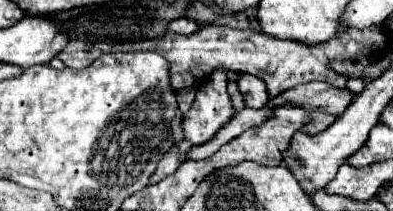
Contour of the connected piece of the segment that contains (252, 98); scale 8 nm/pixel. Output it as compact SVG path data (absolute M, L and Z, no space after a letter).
M241 73L239 79L237 79L237 83L239 83L239 89L241 89L243 97L245 97L247 107L259 109L259 107L267 105L269 95L267 95L267 87L263 85L263 79L251 77L249 73Z

